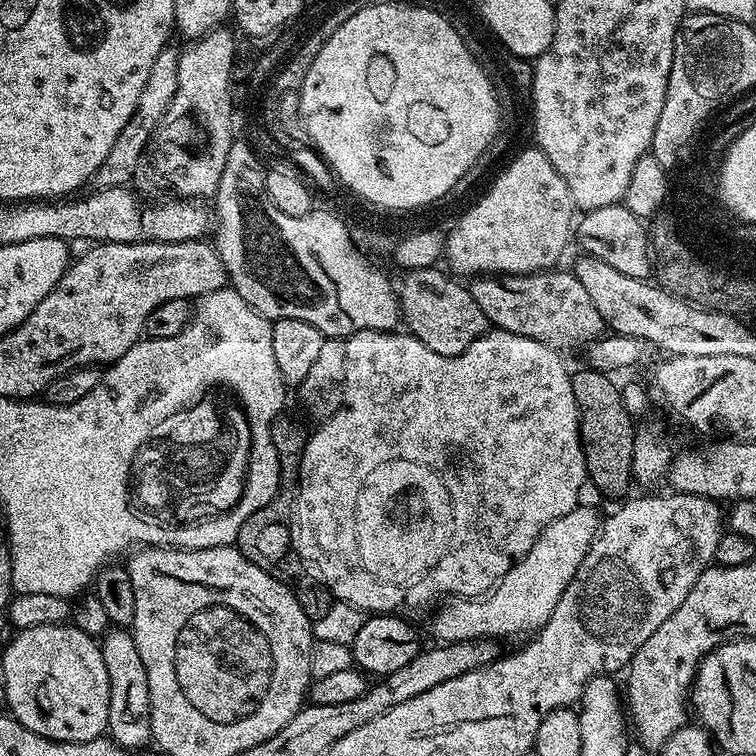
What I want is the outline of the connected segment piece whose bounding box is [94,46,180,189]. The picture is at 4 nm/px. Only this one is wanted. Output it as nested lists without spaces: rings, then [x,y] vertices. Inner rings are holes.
[[[172,46],[164,48],[158,54],[158,58],[154,58],[154,66],[146,78],[146,86],[142,86],[142,94],[138,98],[138,106],[134,106],[134,114],[130,118],[130,122],[126,122],[126,126],[122,130],[122,134],[118,134],[110,154],[106,154],[106,162],[102,162],[102,166],[96,172],[94,184],[97,189],[123,188],[131,185],[137,179],[144,153],[148,151],[148,144],[152,140],[154,130],[162,122],[162,118],[166,114],[170,102],[174,102],[174,94],[178,90],[180,52],[174,48]]]

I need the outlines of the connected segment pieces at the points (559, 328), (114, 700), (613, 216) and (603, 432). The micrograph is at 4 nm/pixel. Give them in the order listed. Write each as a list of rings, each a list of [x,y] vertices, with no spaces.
[[[560,271],[534,272],[528,276],[477,275],[471,281],[470,291],[492,328],[501,328],[510,334],[522,334],[522,338],[534,338],[534,342],[542,342],[557,350],[576,348],[579,344],[587,346],[605,335],[604,319],[602,314],[598,314],[590,293],[582,287],[582,282],[578,282],[575,271]]]
[[[113,627],[105,632],[99,645],[102,662],[106,662],[106,678],[110,678],[110,714],[107,735],[123,748],[143,749],[143,744],[147,745],[151,741],[152,731],[150,730],[150,682],[146,682],[146,666],[142,666],[142,654],[138,654],[138,646],[127,627]]]
[[[623,203],[611,204],[584,212],[574,228],[575,239],[580,239],[580,252],[597,256],[602,262],[630,274],[639,280],[651,277],[654,272],[654,256],[650,251],[650,236],[644,233],[645,221],[636,216]]]
[[[589,366],[583,369],[572,372],[571,386],[574,391],[575,404],[579,407],[580,445],[583,448],[585,475],[591,485],[593,482],[602,493],[623,497],[628,486],[631,487],[632,484],[633,440],[636,424],[632,422],[632,414],[624,404],[619,385],[616,386],[607,373],[596,371]]]

